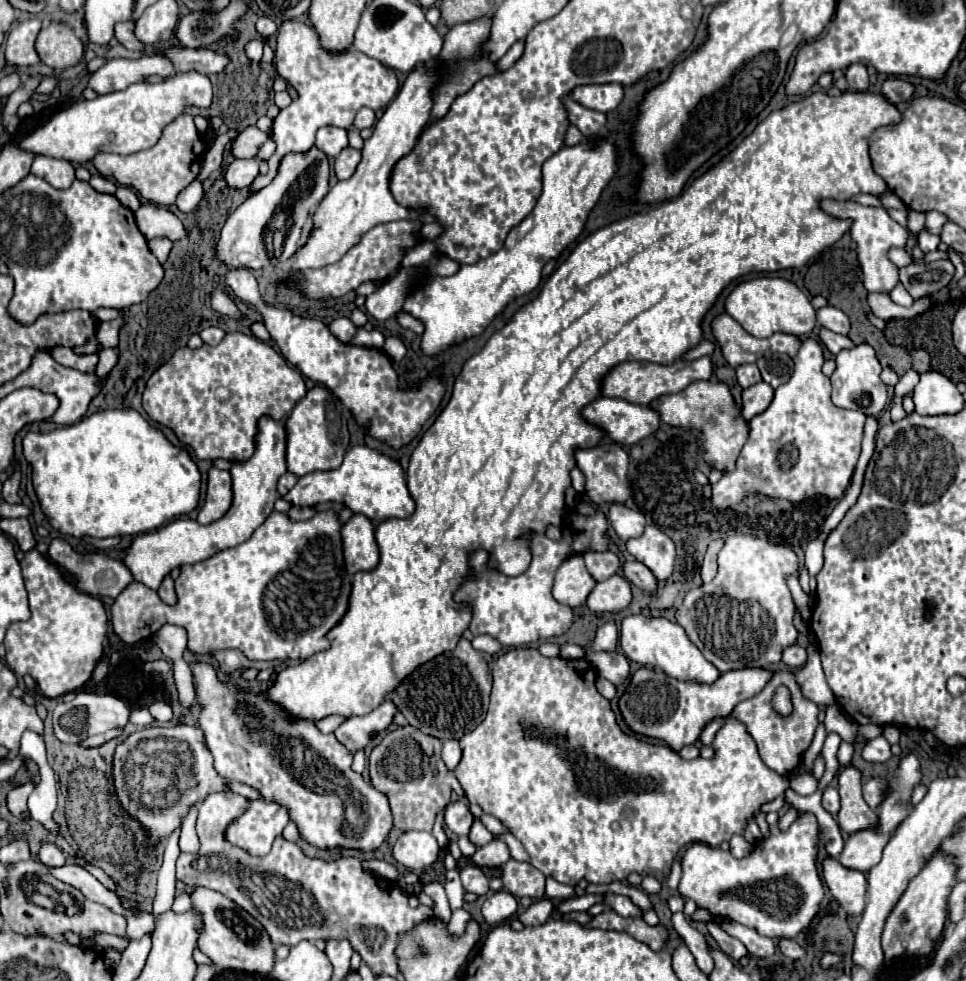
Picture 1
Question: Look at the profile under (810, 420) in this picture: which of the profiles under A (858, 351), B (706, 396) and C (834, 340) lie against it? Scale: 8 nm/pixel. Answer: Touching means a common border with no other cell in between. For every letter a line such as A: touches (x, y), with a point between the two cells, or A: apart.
A: touches (841, 407)
B: touches (740, 448)
C: touches (820, 343)

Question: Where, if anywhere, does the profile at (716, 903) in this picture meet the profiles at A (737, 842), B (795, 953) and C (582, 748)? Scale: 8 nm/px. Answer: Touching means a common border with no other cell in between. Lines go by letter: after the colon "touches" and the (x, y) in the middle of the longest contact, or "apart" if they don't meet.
A: touches (742, 857)
B: touches (786, 937)
C: touches (703, 843)

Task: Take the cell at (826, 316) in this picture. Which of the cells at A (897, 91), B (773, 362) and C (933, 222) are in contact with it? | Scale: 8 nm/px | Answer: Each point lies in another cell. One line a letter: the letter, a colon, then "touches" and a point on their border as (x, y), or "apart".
A: apart
B: apart
C: apart

